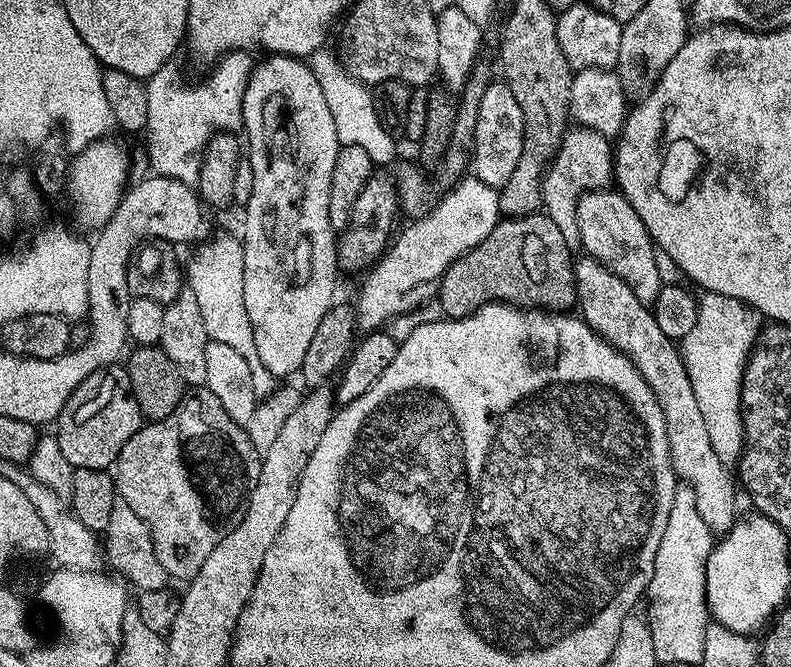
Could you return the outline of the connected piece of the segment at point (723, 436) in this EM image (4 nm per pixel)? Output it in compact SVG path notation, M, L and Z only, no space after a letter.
M704 292L698 300L694 327L690 329L690 334L682 337L679 345L690 386L694 386L694 398L698 398L698 410L702 410L702 418L706 418L710 446L714 446L720 461L729 466L739 461L740 451L744 449L744 427L740 422L740 383L761 327L762 317L755 308L743 304L738 298Z

